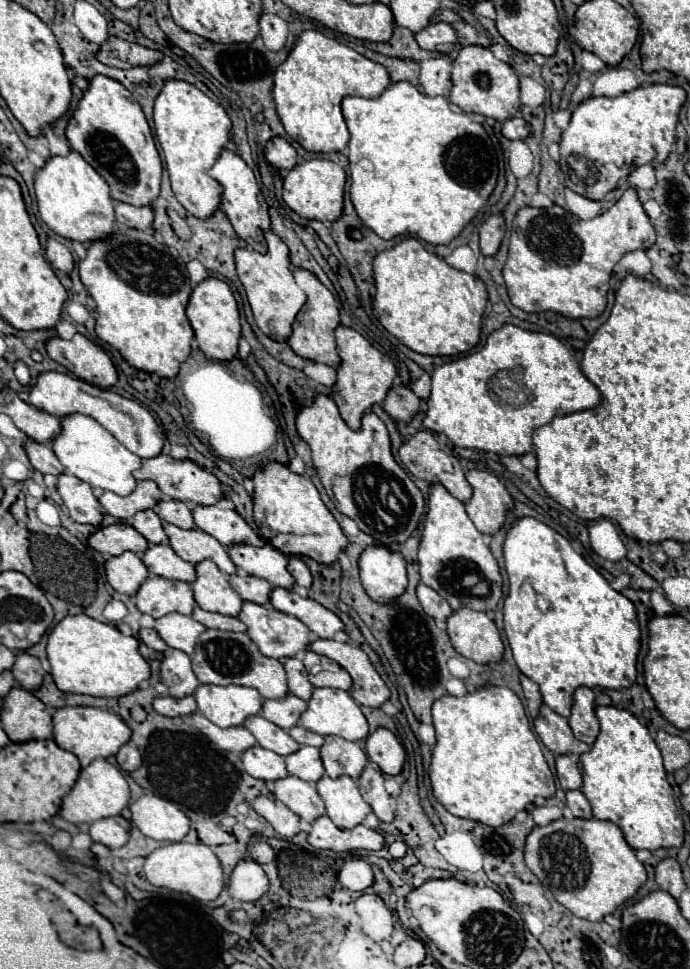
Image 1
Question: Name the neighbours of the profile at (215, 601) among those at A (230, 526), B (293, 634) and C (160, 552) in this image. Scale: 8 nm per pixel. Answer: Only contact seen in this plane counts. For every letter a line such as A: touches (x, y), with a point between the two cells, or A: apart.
A: apart
B: touches (240, 607)
C: touches (195, 575)

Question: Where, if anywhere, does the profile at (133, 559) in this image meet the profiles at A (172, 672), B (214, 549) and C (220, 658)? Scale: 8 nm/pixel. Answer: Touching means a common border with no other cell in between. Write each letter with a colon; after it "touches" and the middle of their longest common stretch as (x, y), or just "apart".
A: apart
B: apart
C: apart

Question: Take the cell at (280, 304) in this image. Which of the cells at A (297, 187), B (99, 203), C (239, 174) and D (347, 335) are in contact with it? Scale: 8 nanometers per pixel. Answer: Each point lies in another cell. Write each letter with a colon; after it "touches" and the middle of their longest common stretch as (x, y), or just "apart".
A: apart
B: apart
C: touches (257, 250)
D: apart

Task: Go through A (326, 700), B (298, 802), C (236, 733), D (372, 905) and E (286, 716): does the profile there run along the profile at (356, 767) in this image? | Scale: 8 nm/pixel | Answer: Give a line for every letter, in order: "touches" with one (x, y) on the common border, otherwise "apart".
A: touches (343, 738)
B: apart
C: apart
D: apart
E: apart

